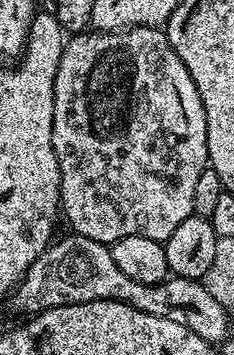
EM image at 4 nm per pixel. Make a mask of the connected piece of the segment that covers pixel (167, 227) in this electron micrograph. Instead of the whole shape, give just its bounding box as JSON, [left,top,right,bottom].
[52,25,209,247]

